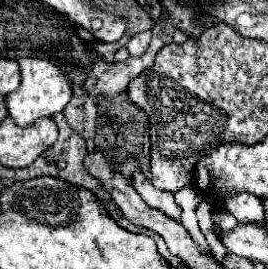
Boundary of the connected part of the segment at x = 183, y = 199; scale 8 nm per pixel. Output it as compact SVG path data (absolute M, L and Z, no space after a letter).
M186 185L182 191L176 193L176 203L178 203L180 209L182 209L180 223L182 223L184 229L190 233L190 237L192 237L194 243L200 247L200 251L206 253L206 251L210 251L210 247L208 247L202 231L198 229L198 219L196 219L196 207L198 207L200 201L202 201L202 193L200 193L196 187L192 187L192 185Z

